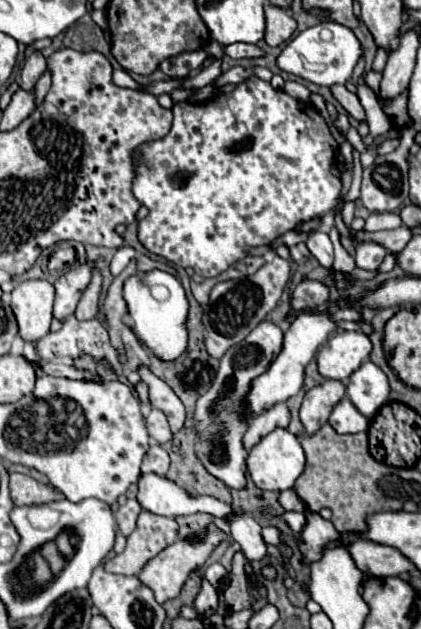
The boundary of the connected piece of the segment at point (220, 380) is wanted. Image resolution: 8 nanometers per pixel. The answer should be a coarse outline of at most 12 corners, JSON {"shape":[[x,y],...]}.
{"shape":[[260,322],[196,402],[196,454],[246,486],[242,398],[282,348]]}

